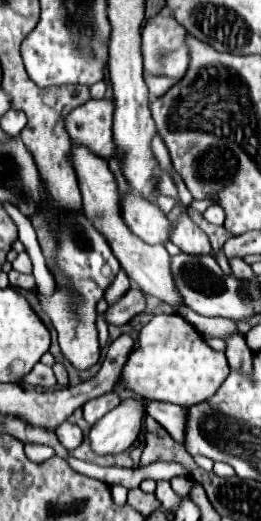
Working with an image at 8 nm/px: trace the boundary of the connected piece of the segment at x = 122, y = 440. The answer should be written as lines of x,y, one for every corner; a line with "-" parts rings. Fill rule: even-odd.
125,400
121,406
107,412
89,432
91,450
97,456
115,456
129,450
137,440
143,412
143,404
135,400

